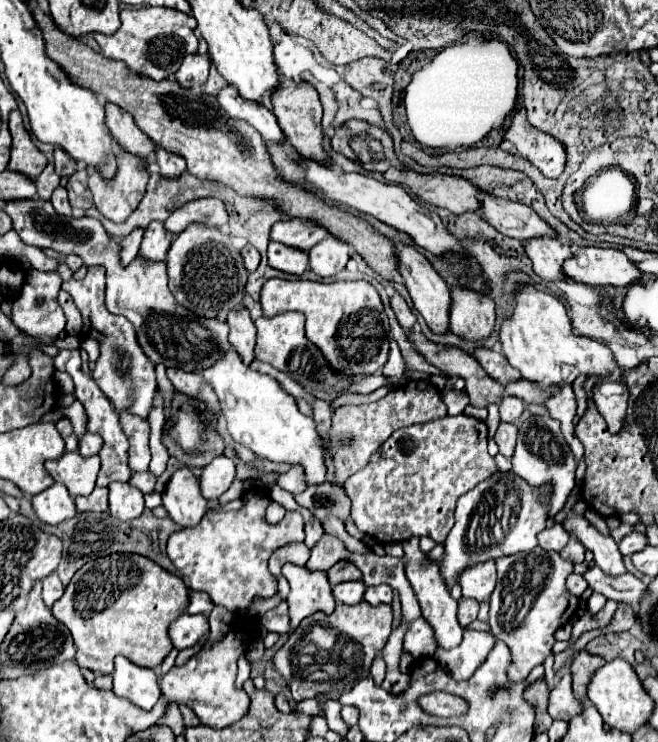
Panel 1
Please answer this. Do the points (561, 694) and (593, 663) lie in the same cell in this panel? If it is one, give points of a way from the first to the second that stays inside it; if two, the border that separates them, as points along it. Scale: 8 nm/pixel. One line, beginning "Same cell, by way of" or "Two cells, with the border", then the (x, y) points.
Two cells, with the border (568, 671), (572, 674), (573, 694), (577, 697), (577, 700), (579, 702), (582, 702), (583, 704)

